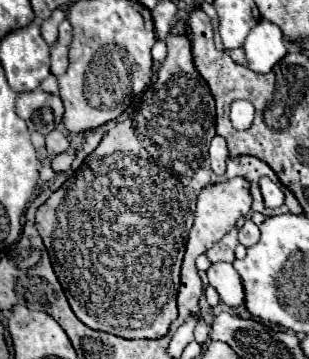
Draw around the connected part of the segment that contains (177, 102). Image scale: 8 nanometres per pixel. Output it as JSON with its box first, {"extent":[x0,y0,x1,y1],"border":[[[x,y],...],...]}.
{"extent":[36,17,278,339],"border":[[[178,17],[170,35],[166,37],[166,45],[168,45],[168,55],[166,59],[160,63],[158,67],[158,79],[156,83],[152,83],[148,89],[144,89],[144,93],[140,95],[140,103],[138,107],[126,115],[126,119],[118,121],[100,141],[100,145],[84,159],[82,167],[76,171],[76,183],[74,183],[74,175],[58,189],[50,195],[50,199],[38,207],[36,211],[36,229],[50,253],[50,261],[52,261],[52,267],[56,271],[56,277],[62,285],[62,289],[66,291],[66,297],[68,297],[68,303],[74,311],[74,315],[84,323],[88,325],[90,329],[96,329],[96,331],[106,331],[106,333],[112,333],[112,335],[118,335],[122,339],[160,339],[168,333],[168,325],[178,317],[178,309],[176,309],[176,293],[178,293],[178,285],[180,285],[180,263],[182,263],[182,255],[184,255],[184,245],[186,245],[186,239],[188,239],[188,233],[190,233],[190,227],[194,223],[194,209],[196,209],[196,199],[200,195],[200,191],[206,187],[206,185],[214,185],[214,183],[224,183],[232,177],[244,177],[250,181],[250,193],[252,193],[252,206],[251,211],[247,215],[247,218],[251,217],[253,212],[264,211],[262,209],[262,195],[260,195],[260,189],[258,189],[258,179],[262,175],[268,175],[270,179],[278,181],[278,177],[274,175],[274,171],[260,159],[256,157],[236,157],[236,159],[228,159],[228,169],[224,175],[214,175],[210,171],[210,161],[208,161],[208,143],[214,139],[214,127],[216,127],[216,109],[214,109],[214,99],[210,95],[210,89],[208,89],[208,83],[204,81],[204,77],[196,71],[194,67],[194,57],[192,57],[192,41],[190,41],[190,27],[188,27],[188,21],[186,17]]]}

